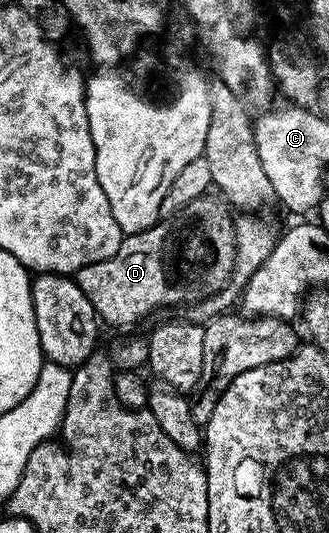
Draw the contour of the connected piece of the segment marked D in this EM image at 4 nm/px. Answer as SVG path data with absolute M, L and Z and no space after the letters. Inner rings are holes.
M220 197L196 198L170 218L161 218L151 228L138 234L124 235L115 256L79 268L75 281L83 296L91 300L91 308L95 308L98 319L104 325L106 322L109 326L129 326L161 305L199 302L210 294L216 294L222 286L230 285L237 264L237 227L234 215L229 213L230 209Z

